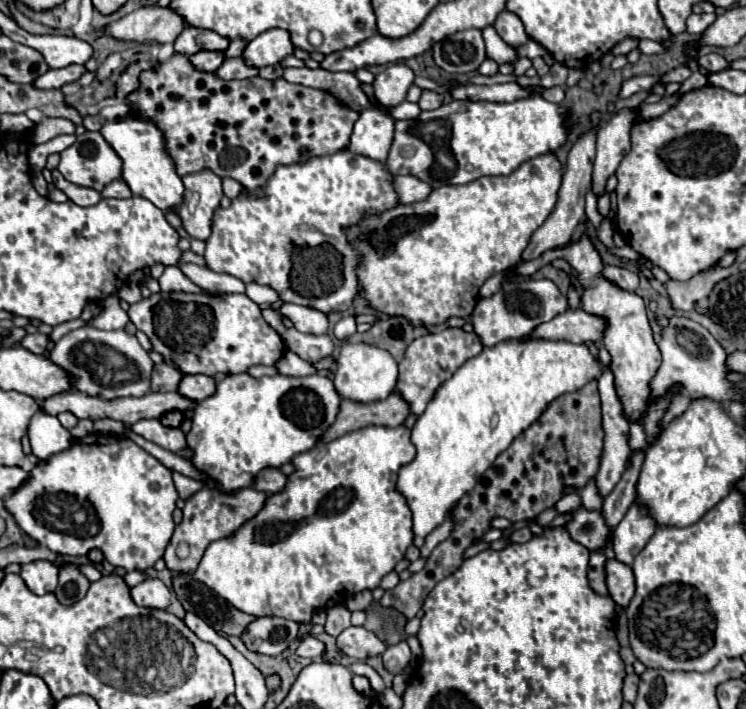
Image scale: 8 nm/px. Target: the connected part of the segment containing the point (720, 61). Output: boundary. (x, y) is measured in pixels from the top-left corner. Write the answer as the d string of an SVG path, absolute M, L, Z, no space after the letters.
M717 53L701 55L701 57L699 57L699 63L701 63L701 67L705 67L707 71L723 71L723 69L729 67L727 61L725 61L721 55L717 55Z

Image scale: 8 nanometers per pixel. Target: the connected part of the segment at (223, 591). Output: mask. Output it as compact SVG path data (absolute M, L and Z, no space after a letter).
M399 425L399 427L363 427L363 429L351 431L351 433L343 435L343 437L337 437L337 439L325 443L325 449L323 449L323 443L321 443L313 451L297 455L293 459L293 465L297 467L297 471L289 477L287 487L281 493L269 495L269 499L267 499L265 507L261 509L261 513L255 515L251 521L247 521L237 533L233 533L227 539L213 541L207 547L199 567L195 571L197 581L201 581L209 589L213 589L219 597L229 601L233 607L237 607L243 613L257 615L257 617L275 615L275 617L285 617L285 619L293 619L293 621L299 621L299 623L307 623L311 619L311 615L317 613L317 611L331 609L331 607L335 607L339 603L345 603L355 593L361 593L365 589L373 591L379 585L379 581L387 573L391 573L395 569L395 565L405 557L407 547L413 545L413 513L409 509L409 503L405 501L405 495L401 495L397 491L397 471L401 467L409 465L409 461L413 461L413 457L417 453L415 445L411 443L409 433L411 433L411 429L407 429L405 425Z

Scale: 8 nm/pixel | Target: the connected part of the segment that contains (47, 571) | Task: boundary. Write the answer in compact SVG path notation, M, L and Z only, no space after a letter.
M33 561L23 565L21 577L31 591L37 591L37 595L55 591L57 587L57 567L49 561Z

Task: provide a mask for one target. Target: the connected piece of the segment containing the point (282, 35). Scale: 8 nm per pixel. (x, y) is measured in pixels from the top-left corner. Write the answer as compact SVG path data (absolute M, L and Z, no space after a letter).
M269 29L247 43L243 57L245 57L247 65L261 69L261 67L279 63L283 57L291 55L293 49L295 47L285 29Z

